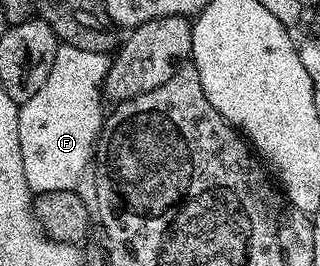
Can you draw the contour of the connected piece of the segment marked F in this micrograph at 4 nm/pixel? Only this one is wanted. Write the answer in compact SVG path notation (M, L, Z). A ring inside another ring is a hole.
M59 44L48 79L32 99L21 104L17 134L25 179L33 194L74 189L89 170L104 124L102 105L110 62L106 53Z

